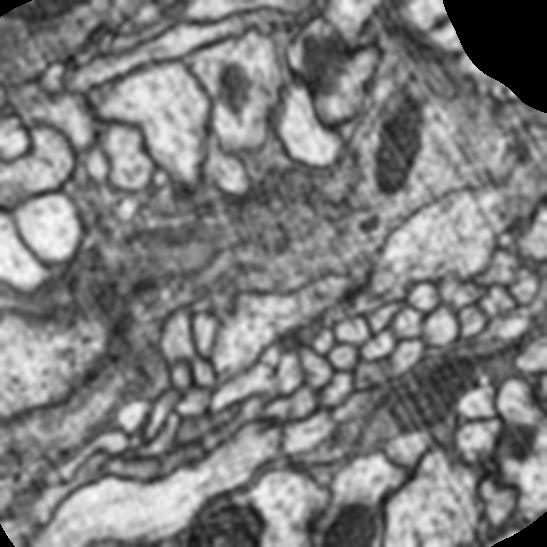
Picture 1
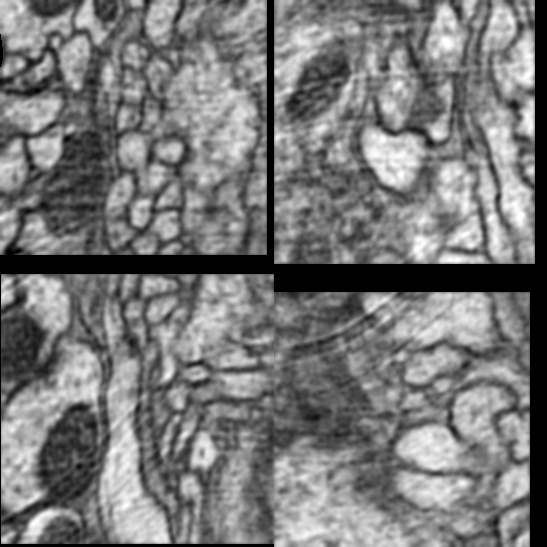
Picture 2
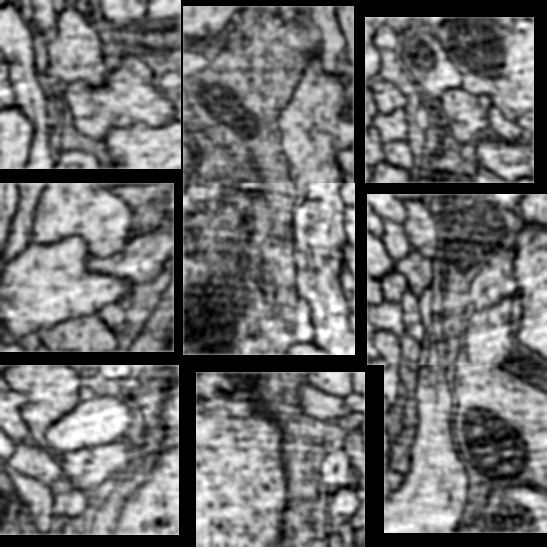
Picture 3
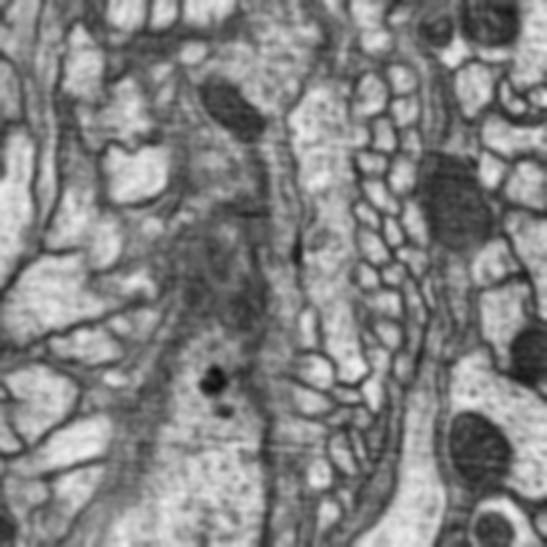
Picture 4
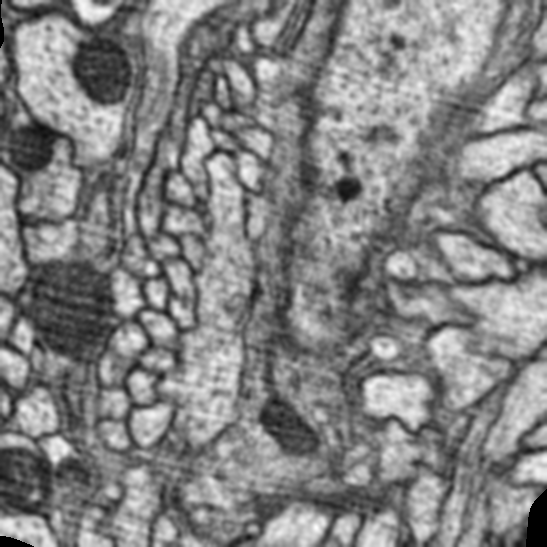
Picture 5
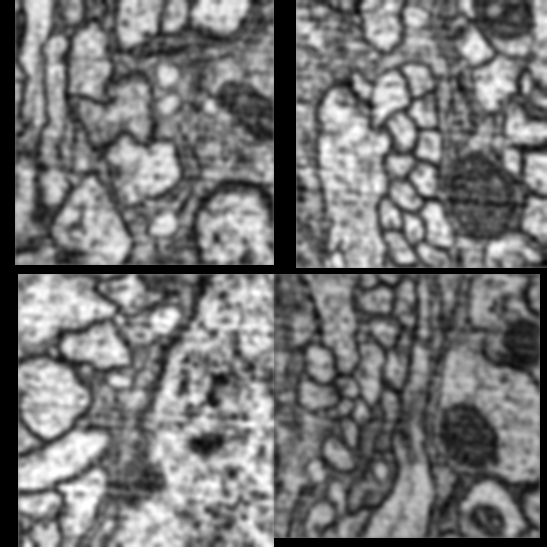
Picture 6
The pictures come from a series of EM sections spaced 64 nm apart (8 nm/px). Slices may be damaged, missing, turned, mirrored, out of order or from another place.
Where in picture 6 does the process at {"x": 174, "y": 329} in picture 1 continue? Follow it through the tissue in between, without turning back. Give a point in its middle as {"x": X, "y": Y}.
{"x": 311, "y": 395}

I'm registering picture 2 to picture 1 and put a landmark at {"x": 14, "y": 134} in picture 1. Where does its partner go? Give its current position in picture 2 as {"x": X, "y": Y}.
{"x": 517, "y": 421}

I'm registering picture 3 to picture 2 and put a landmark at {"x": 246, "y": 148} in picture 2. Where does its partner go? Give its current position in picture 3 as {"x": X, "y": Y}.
{"x": 290, "y": 152}

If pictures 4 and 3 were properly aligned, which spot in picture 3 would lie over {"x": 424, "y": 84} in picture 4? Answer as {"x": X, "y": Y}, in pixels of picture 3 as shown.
{"x": 409, "y": 106}

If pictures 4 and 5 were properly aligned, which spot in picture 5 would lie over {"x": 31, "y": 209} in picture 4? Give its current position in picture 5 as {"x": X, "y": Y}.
{"x": 509, "y": 398}

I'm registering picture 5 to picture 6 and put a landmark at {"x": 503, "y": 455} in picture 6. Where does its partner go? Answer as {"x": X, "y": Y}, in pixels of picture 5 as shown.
{"x": 71, "y": 49}

